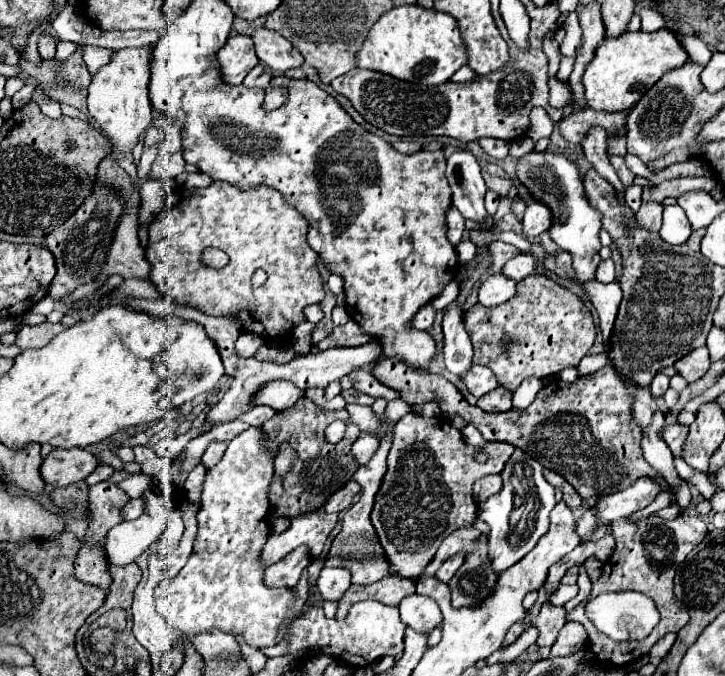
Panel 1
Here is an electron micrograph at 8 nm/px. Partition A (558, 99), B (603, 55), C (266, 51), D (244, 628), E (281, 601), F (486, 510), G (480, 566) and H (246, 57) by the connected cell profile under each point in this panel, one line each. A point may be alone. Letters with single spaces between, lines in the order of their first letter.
A
B
C
D E
F
G
H

